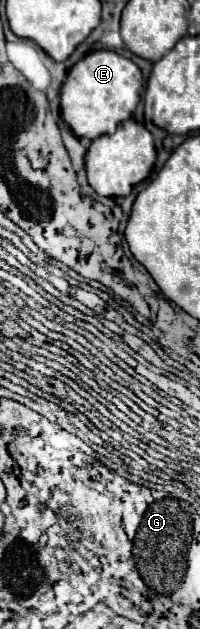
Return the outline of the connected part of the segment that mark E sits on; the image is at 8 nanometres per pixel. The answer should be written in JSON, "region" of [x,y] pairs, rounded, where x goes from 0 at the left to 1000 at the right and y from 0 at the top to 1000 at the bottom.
{"region":[[[475,79],[395,95],[335,118],[305,140],[305,188],[395,219],[475,223],[515,213],[565,213],[585,197],[665,184],[705,140],[715,121],[675,99],[555,79]]]}

